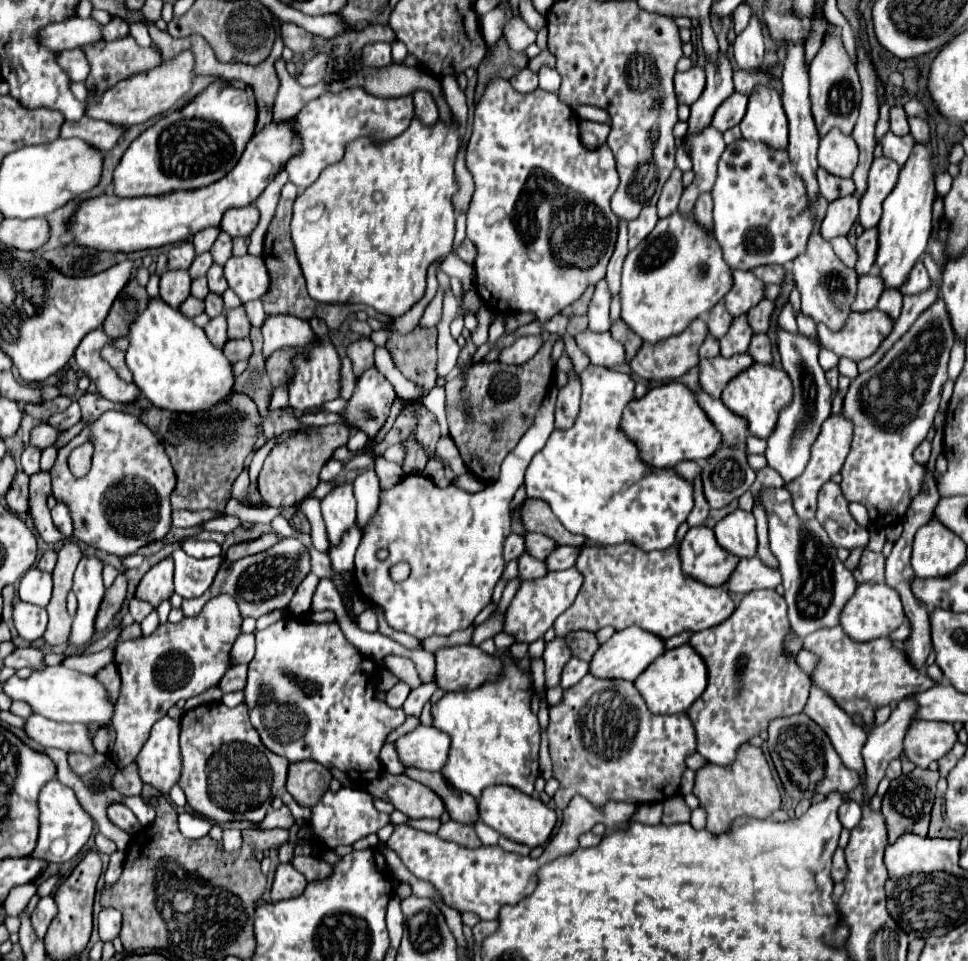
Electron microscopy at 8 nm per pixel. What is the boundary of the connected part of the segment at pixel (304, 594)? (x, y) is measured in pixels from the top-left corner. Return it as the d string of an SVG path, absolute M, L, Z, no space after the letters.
M308 574L300 586L296 588L292 600L290 600L290 606L288 606L288 612L292 616L302 616L306 612L310 612L310 602L312 602L312 592L316 590L316 584L318 584L318 578L314 574Z

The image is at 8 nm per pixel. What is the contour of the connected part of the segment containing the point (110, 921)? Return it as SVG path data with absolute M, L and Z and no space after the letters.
M102 908L98 914L98 930L100 930L100 940L108 942L114 940L120 934L122 926L122 916L114 908Z

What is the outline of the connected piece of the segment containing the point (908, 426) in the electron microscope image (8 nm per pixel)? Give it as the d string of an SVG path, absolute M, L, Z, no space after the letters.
M938 300L872 370L858 374L850 382L844 396L842 416L854 424L854 438L840 470L840 486L848 502L866 506L876 526L902 520L912 500L924 490L926 468L914 460L912 452L934 424L942 388L948 380L946 364L952 346L952 326L948 324L944 302Z

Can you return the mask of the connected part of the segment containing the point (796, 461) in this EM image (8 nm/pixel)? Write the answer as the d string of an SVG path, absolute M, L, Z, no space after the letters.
M776 326L776 346L780 352L782 368L788 372L792 384L794 384L794 400L784 412L780 414L780 424L776 426L776 432L768 438L768 466L780 472L780 476L788 482L800 476L804 472L812 440L816 440L822 422L830 416L830 404L832 404L832 388L828 386L824 378L824 370L818 364L818 352L820 344L816 338L804 336L802 332L788 332L780 326Z

